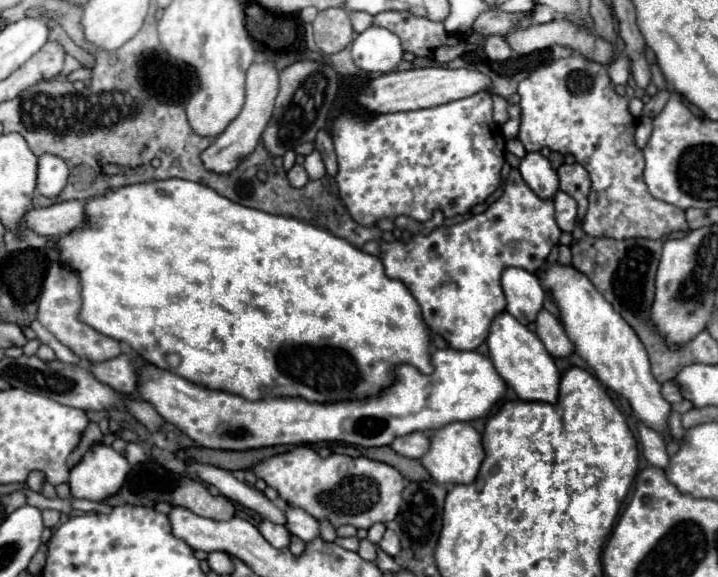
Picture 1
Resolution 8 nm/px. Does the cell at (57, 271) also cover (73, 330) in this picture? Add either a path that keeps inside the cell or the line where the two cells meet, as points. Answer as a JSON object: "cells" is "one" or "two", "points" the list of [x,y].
{"cells":"one","points":[[52,307]]}

